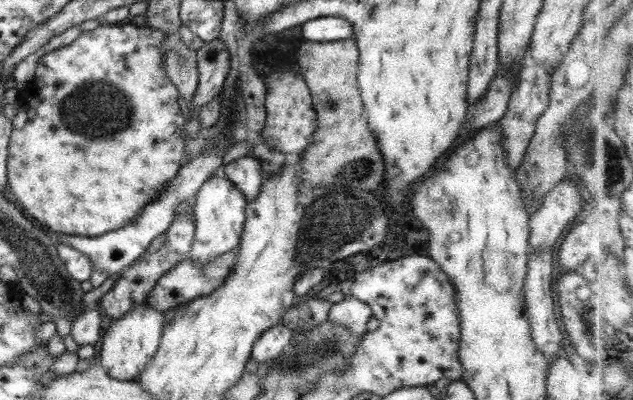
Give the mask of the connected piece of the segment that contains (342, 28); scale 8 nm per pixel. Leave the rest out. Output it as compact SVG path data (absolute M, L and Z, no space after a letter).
M324 16L301 24L301 34L306 41L333 42L352 38L351 25L343 18Z

